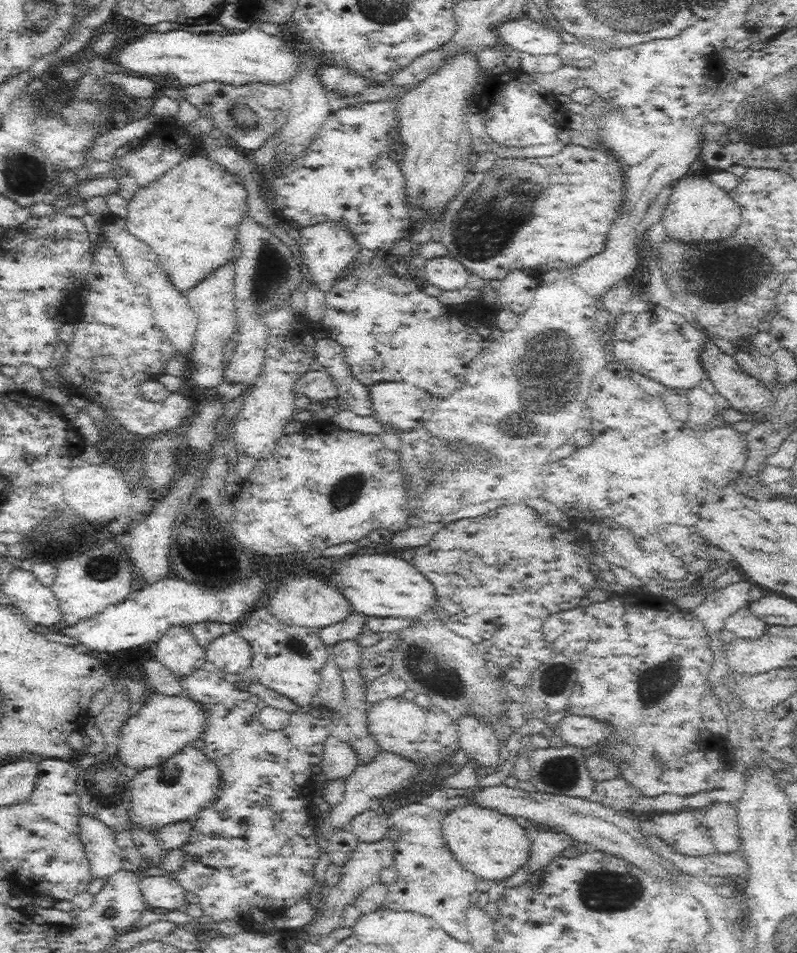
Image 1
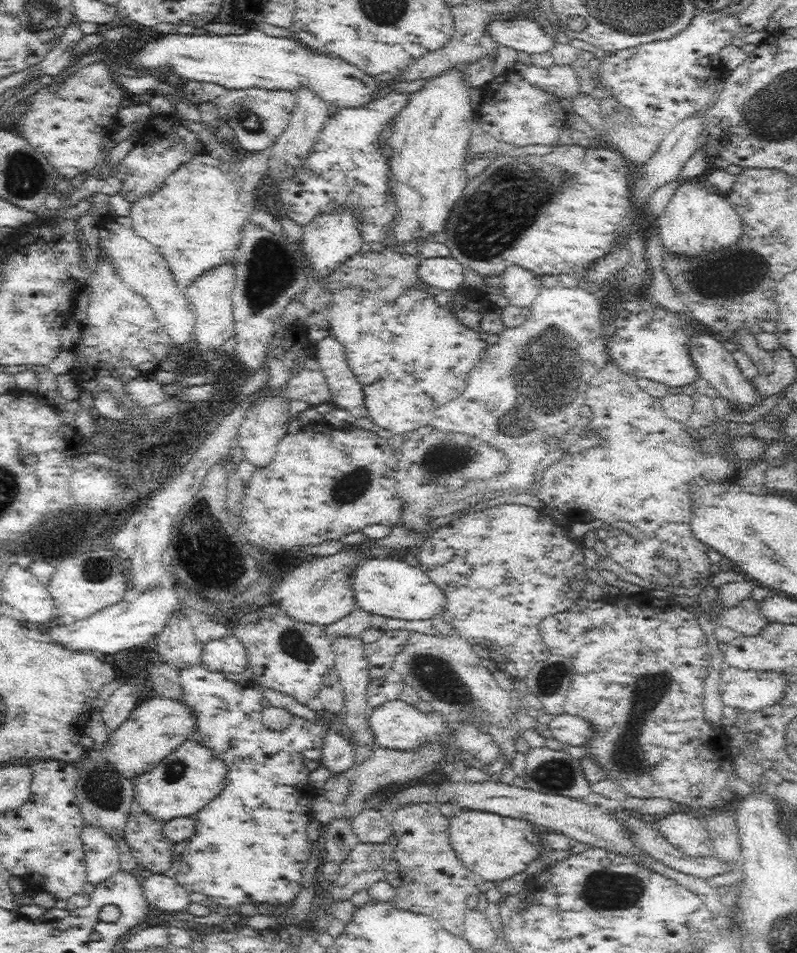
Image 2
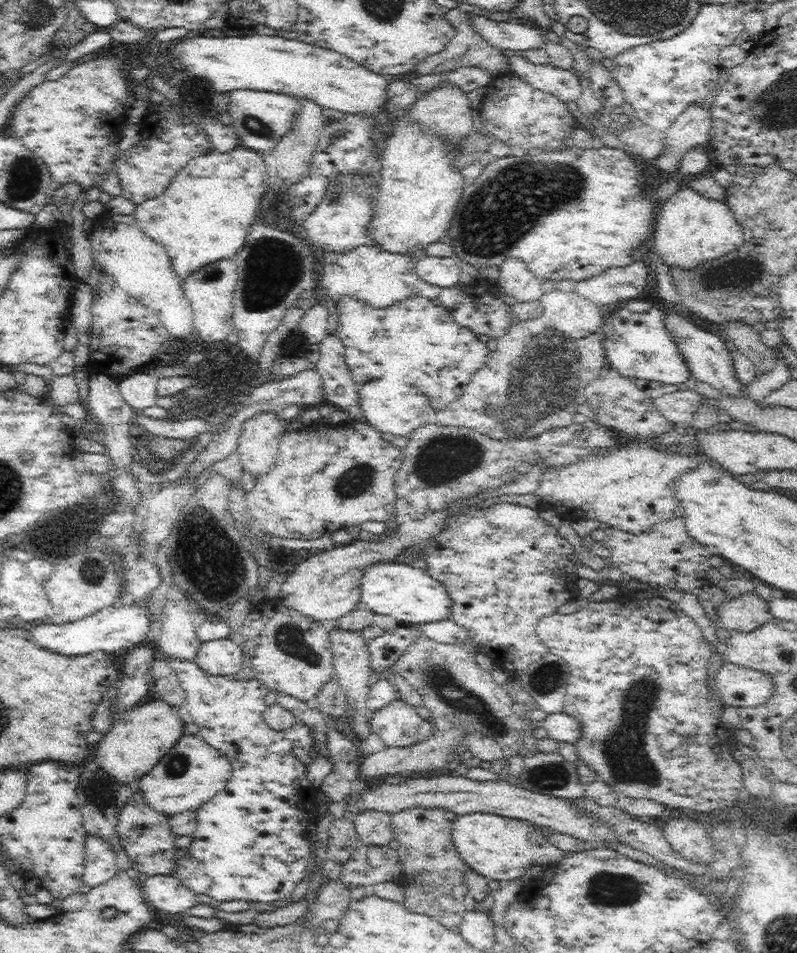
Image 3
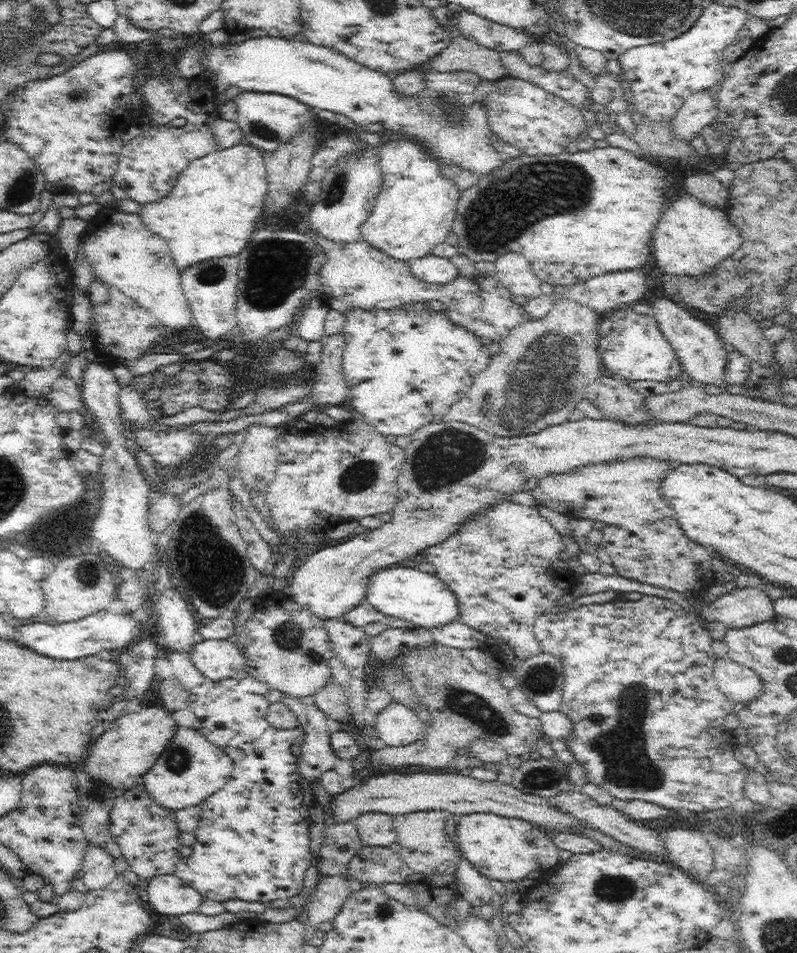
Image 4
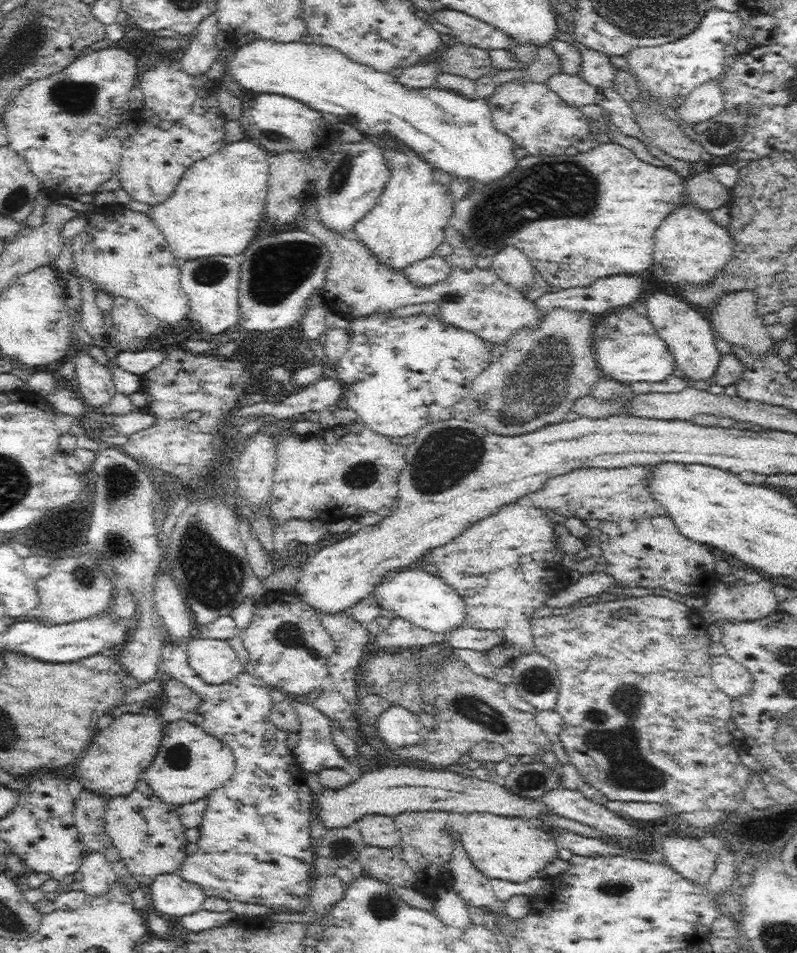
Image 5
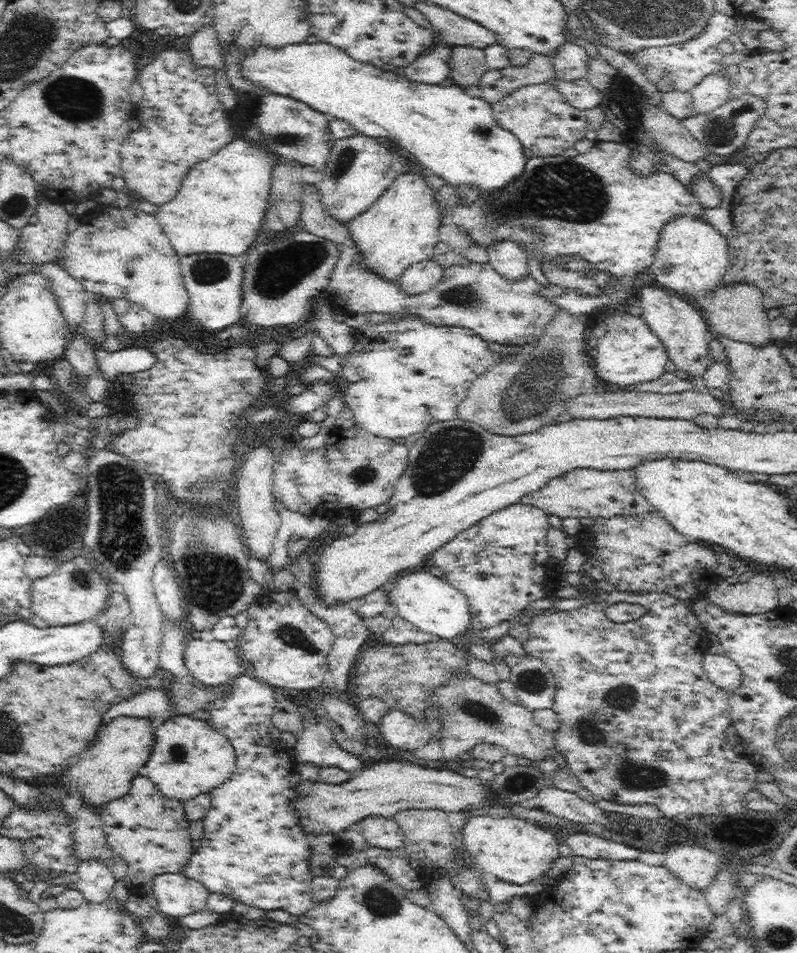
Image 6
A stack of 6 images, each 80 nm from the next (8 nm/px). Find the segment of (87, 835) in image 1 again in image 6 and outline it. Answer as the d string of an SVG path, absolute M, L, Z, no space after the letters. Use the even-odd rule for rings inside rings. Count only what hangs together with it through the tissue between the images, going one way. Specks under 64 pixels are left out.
M98 859L83 860L77 868L79 876L75 883L84 899L91 903L100 903L105 901L112 894L112 888L117 881L110 866Z

